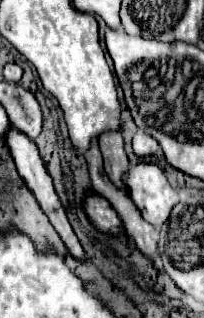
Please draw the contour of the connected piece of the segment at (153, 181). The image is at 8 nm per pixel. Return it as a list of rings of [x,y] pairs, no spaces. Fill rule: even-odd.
[[[154,163],[132,165],[124,173],[122,181],[142,211],[142,217],[154,227],[162,225],[170,217],[172,207],[178,203],[178,193],[168,185],[166,175]]]

